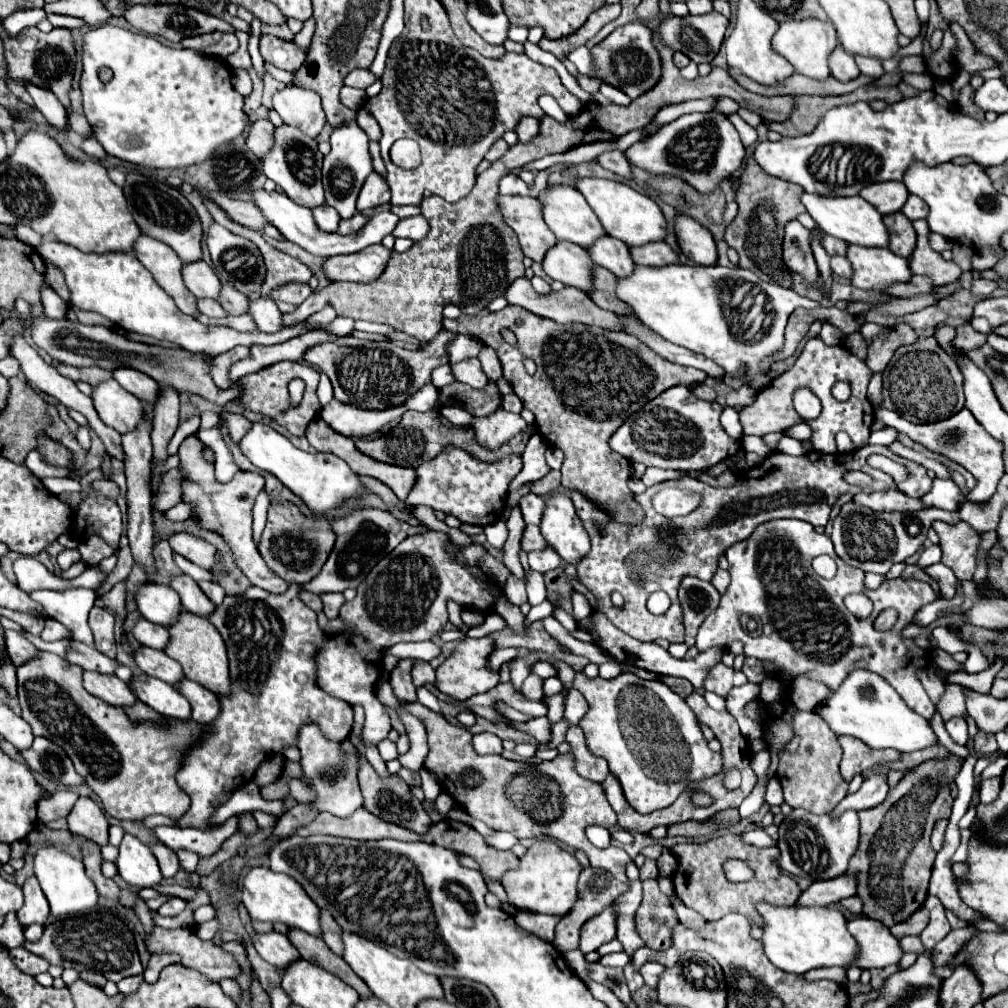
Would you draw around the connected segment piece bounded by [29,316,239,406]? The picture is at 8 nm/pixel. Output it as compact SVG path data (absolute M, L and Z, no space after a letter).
M35 318L29 326L33 342L43 348L53 360L59 360L61 364L69 366L99 366L105 370L115 370L121 366L135 368L147 376L151 376L157 384L173 386L175 390L183 392L195 392L207 398L209 402L223 406L237 398L239 390L219 390L215 382L209 376L211 360L205 362L201 354L191 354L189 350L171 350L163 346L151 346L151 344L139 344L133 340L127 340L125 336L117 334L115 330L109 330L105 326L85 326L81 322L71 322L67 318L53 320L53 318Z

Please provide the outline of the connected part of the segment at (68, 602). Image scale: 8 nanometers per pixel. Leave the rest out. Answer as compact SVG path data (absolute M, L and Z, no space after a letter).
M87 588L67 590L37 590L29 594L35 602L45 606L45 616L55 618L73 632L73 640L93 644L93 636L87 624L89 610L93 608L97 594Z

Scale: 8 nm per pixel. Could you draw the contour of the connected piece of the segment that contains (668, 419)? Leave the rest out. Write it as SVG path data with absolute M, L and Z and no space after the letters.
M673 386L647 402L635 416L629 416L611 436L609 446L631 462L673 470L703 470L719 464L739 450L719 422L723 406L699 400L687 386Z

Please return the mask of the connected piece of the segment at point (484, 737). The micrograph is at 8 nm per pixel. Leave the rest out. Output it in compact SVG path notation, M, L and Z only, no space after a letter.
M483 732L483 734L475 734L473 736L473 746L477 750L477 754L501 754L501 738L497 738L495 734Z

